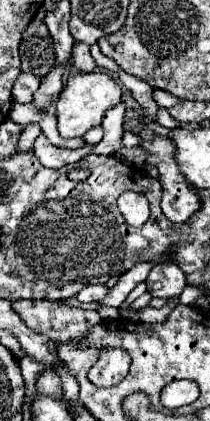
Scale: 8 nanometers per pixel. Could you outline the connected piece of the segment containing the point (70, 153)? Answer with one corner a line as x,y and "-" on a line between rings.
40,134
36,138
36,142
34,142
36,158
48,168
62,168
62,166
76,164
78,160
82,160
90,152
92,152
92,144
86,144
82,148
78,148
78,150
66,150
66,148
58,148
58,146
50,144
44,134

